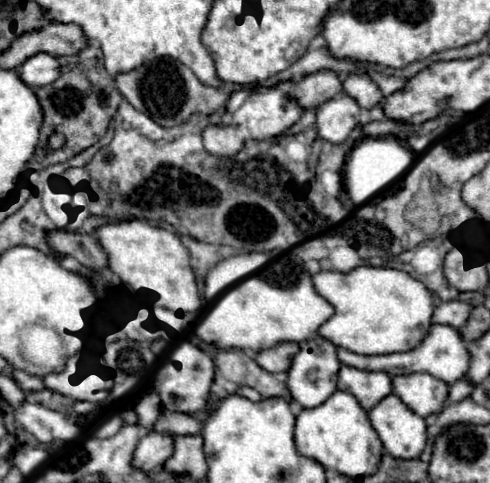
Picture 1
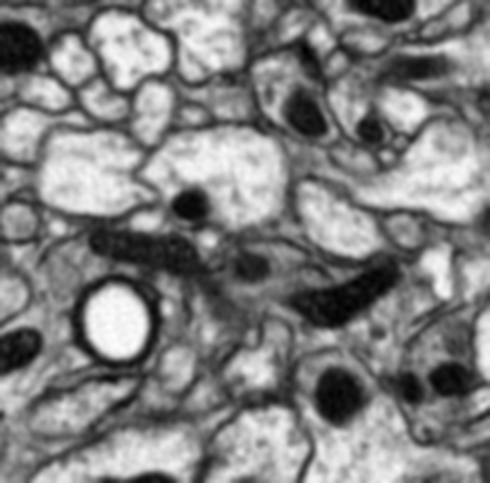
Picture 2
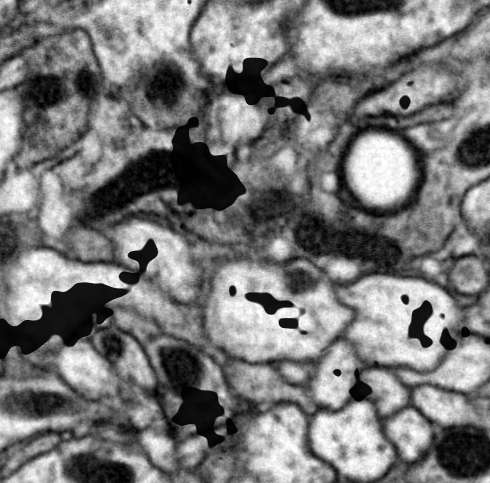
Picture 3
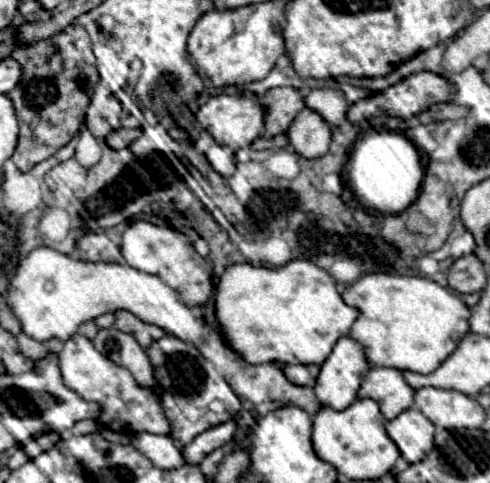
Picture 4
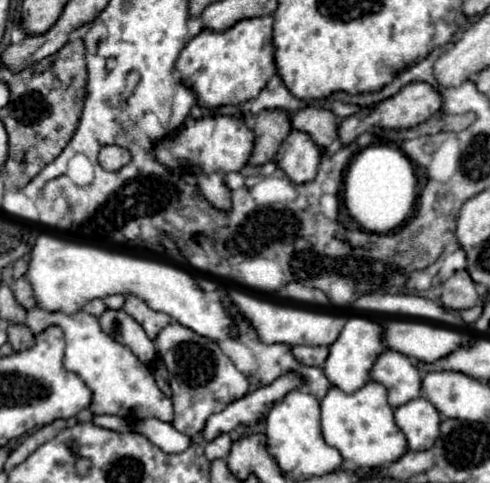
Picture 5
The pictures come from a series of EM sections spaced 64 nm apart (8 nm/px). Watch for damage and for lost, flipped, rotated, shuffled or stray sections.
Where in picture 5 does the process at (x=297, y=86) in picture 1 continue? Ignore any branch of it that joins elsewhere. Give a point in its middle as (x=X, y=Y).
(x=272, y=129)

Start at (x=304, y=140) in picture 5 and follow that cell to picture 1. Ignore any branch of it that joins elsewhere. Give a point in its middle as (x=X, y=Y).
(x=337, y=119)

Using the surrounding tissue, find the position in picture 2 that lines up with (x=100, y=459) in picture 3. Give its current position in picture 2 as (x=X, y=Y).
(x=377, y=16)

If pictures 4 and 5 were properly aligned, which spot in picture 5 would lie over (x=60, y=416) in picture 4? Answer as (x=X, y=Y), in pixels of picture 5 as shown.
(x=63, y=406)

